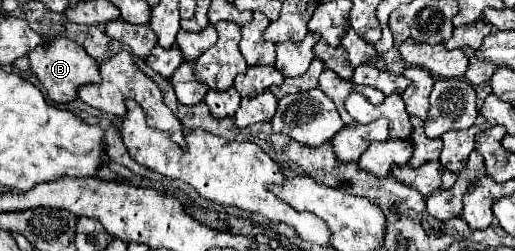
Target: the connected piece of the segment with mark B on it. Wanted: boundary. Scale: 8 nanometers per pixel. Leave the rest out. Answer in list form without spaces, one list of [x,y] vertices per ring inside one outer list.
[[[57,37],[47,47],[37,47],[29,53],[29,63],[31,71],[37,75],[41,85],[45,87],[47,95],[55,103],[71,103],[77,99],[77,89],[83,85],[97,85],[101,83],[99,75],[99,63],[85,53],[83,47],[73,43],[67,37]]]

